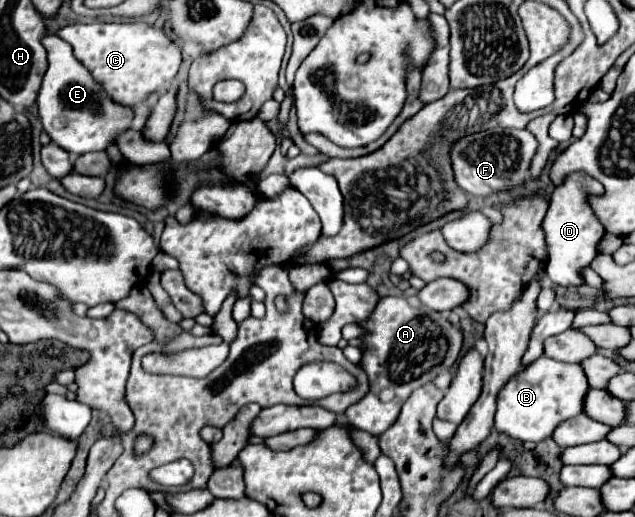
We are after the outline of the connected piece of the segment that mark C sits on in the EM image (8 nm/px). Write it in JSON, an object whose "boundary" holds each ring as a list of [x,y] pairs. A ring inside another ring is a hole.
{"boundary":[[[142,20],[127,24],[72,24],[64,26],[58,36],[72,44],[74,56],[96,80],[100,80],[100,84],[104,84],[104,90],[112,94],[112,100],[118,100],[118,104],[124,106],[134,106],[144,100],[148,92],[168,84],[182,62],[180,46],[160,28]]]}

